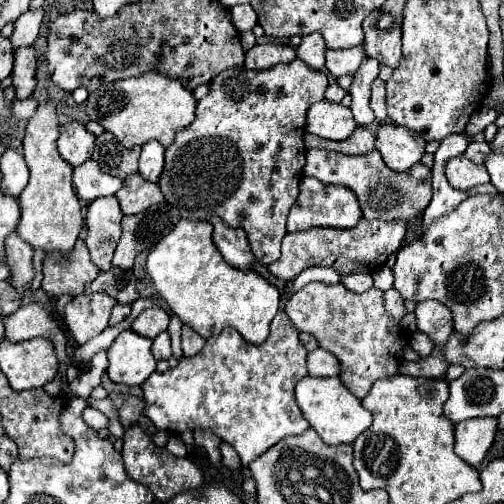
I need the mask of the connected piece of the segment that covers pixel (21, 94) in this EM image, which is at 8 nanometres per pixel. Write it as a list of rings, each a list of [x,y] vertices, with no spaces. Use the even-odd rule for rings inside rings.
[[[24,47],[14,53],[14,69],[12,69],[12,85],[16,89],[16,99],[30,99],[36,87],[36,55],[34,47]]]

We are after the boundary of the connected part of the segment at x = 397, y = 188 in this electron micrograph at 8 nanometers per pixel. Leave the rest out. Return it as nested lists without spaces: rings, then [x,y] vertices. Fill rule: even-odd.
[[[310,149],[306,153],[306,167],[304,175],[314,177],[322,181],[324,185],[342,185],[356,193],[362,215],[366,219],[386,219],[386,221],[410,221],[414,217],[420,217],[422,211],[428,207],[432,199],[432,173],[422,163],[416,165],[412,171],[396,173],[386,167],[378,151],[372,151],[368,155],[342,155],[342,153],[330,153],[322,149]]]

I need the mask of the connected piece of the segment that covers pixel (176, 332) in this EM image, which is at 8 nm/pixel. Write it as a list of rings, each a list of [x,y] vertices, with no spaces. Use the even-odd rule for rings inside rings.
[[[172,314],[167,331],[169,332],[171,337],[172,355],[177,360],[181,360],[181,358],[183,357],[183,352],[181,348],[182,325],[183,324],[178,319],[178,317]]]

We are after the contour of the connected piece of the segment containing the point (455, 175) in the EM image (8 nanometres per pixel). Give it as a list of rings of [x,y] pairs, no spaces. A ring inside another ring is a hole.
[[[458,155],[458,157],[448,159],[448,163],[446,163],[446,177],[448,177],[448,183],[452,187],[462,189],[462,191],[472,189],[476,185],[490,183],[490,177],[488,177],[486,167],[472,163],[464,155]]]

